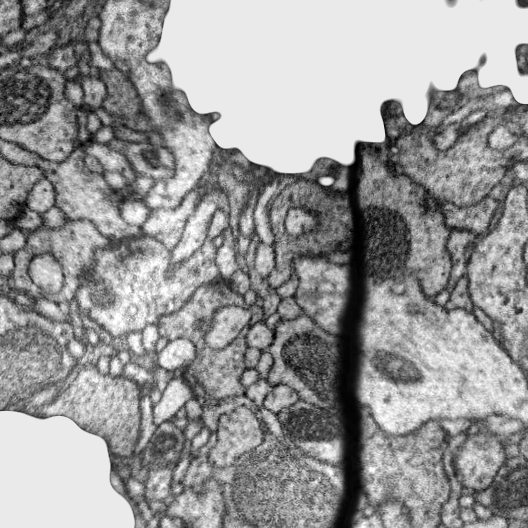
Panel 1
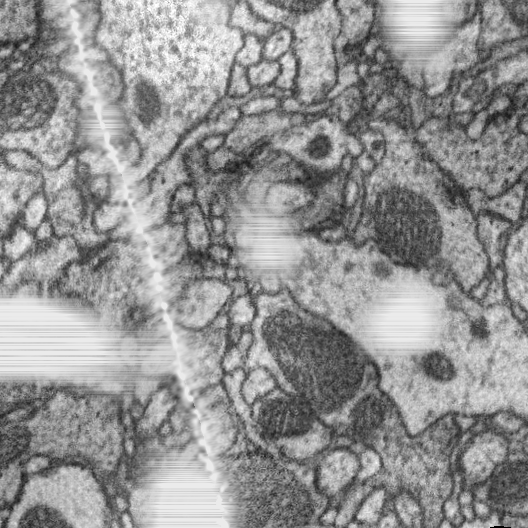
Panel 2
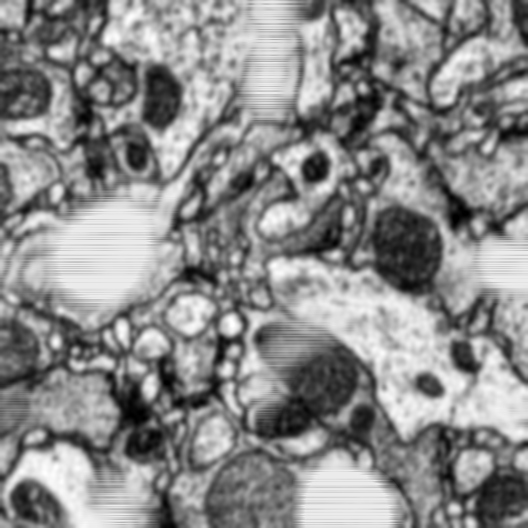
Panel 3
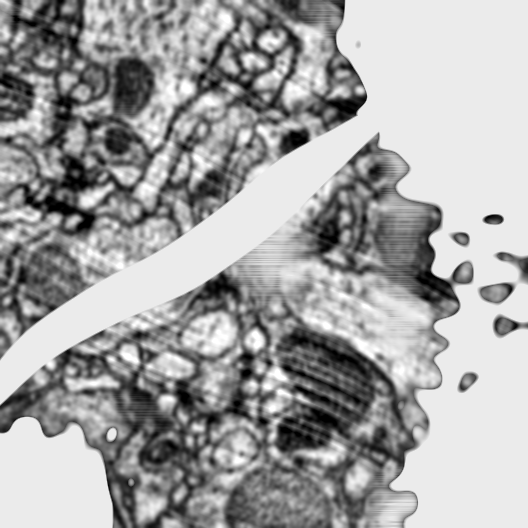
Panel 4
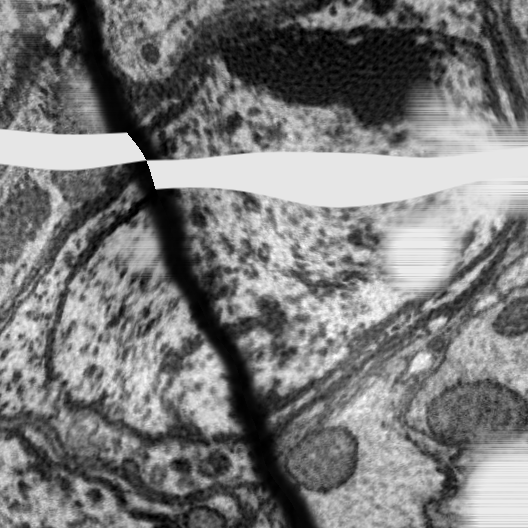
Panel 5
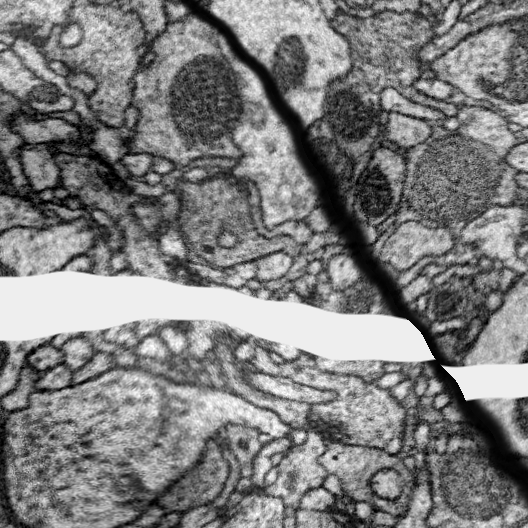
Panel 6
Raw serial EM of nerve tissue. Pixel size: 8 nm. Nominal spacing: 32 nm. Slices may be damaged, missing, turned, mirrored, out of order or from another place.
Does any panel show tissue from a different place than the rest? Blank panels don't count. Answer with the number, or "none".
5

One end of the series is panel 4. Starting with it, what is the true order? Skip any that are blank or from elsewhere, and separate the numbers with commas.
4, 3, 2, 1, 6

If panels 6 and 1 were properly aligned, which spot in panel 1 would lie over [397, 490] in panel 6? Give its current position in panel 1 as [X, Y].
[38, 282]

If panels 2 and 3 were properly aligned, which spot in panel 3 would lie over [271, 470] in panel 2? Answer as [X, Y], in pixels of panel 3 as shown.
[271, 468]

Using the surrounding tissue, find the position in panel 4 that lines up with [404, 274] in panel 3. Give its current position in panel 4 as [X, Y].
[419, 278]

